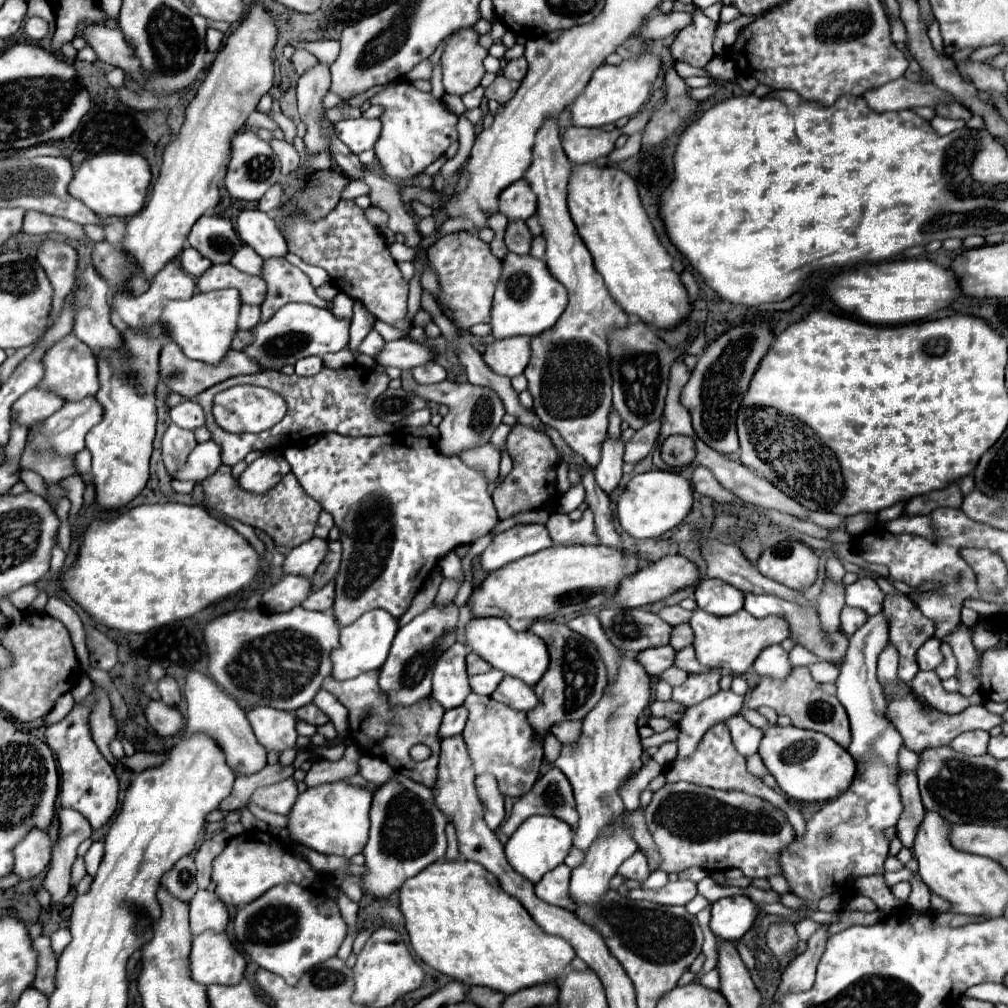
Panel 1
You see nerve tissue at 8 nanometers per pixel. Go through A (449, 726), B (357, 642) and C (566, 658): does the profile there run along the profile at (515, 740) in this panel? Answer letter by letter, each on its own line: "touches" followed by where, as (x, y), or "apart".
A: touches (466, 718)
B: apart
C: touches (532, 727)

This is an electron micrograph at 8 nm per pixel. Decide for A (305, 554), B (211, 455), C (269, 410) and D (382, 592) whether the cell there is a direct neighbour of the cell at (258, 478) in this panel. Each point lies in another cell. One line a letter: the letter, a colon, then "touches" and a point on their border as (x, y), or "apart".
A: apart
B: apart
C: apart
D: touches (287, 462)

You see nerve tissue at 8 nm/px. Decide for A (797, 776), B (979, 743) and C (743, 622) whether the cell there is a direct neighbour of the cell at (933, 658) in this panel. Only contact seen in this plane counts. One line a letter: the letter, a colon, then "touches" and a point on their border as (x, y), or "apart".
A: apart
B: apart
C: apart

